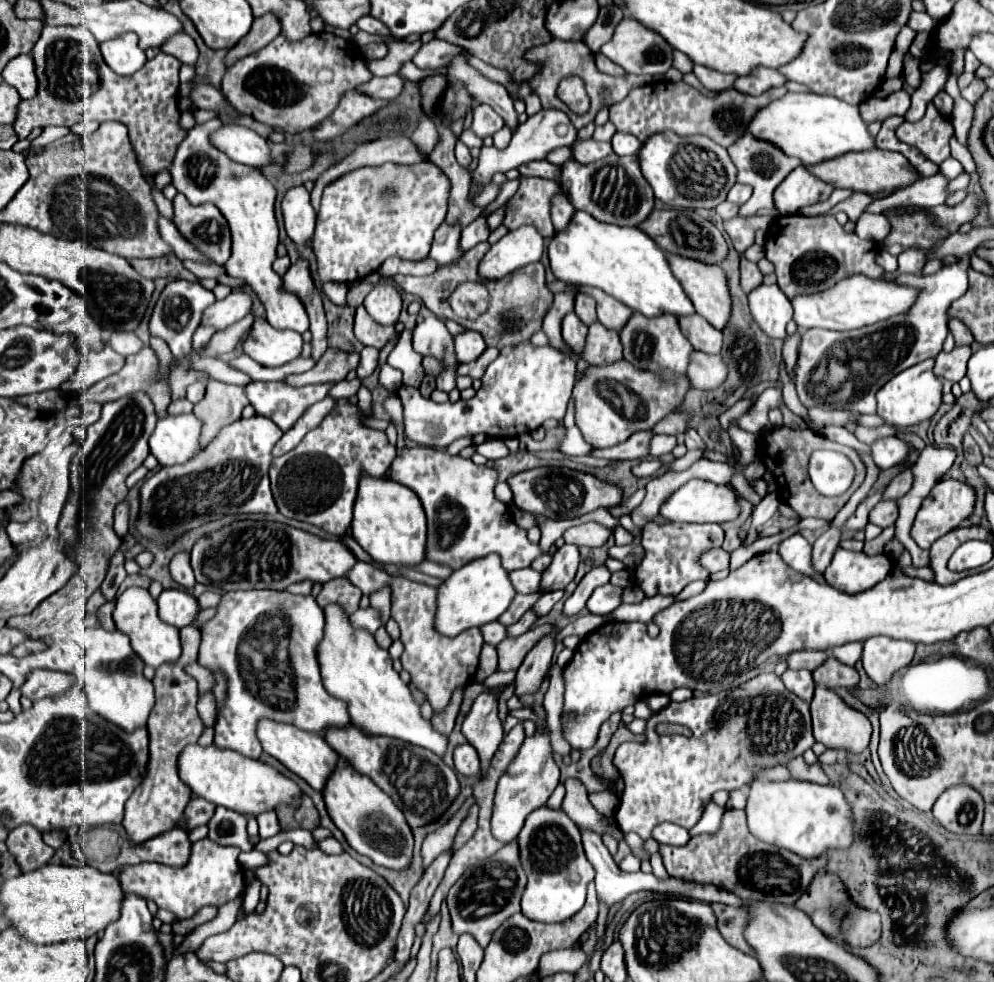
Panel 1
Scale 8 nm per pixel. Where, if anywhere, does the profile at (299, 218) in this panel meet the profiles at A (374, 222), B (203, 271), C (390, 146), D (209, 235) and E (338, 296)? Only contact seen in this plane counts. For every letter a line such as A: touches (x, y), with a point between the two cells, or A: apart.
A: touches (313, 229)
B: apart
C: touches (311, 203)
D: apart
E: apart

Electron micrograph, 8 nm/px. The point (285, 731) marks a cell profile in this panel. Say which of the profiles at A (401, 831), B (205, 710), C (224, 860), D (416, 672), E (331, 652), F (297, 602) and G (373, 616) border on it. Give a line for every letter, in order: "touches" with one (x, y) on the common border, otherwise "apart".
A: touches (330, 773)
B: apart
C: apart
D: apart
E: apart
F: touches (281, 722)
G: apart

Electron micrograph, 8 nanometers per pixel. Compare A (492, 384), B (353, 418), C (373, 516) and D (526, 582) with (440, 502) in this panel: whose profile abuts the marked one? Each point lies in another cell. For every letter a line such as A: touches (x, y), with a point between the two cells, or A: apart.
A: touches (428, 446)
B: touches (393, 459)
C: touches (422, 507)
D: touches (519, 569)

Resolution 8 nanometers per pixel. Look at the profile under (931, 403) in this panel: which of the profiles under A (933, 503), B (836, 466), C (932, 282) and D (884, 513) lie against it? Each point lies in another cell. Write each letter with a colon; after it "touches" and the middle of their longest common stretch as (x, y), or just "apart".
A: apart
B: apart
C: touches (896, 375)
D: apart

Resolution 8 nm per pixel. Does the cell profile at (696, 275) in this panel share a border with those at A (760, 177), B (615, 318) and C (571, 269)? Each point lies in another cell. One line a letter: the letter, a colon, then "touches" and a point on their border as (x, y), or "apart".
A: apart
B: apart
C: touches (680, 283)

